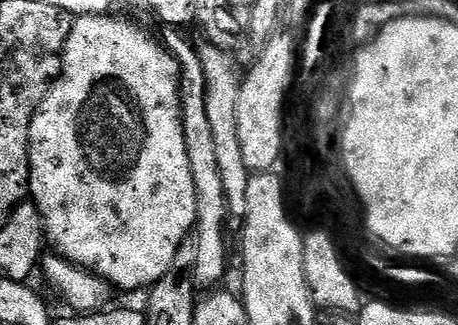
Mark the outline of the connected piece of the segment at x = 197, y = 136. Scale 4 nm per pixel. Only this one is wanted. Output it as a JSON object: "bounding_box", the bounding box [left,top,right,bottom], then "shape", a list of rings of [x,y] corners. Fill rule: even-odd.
{"bounding_box":[160,28,228,288],"shape":[[[166,28],[163,29],[163,34],[160,34],[161,41],[164,43],[167,50],[169,50],[170,55],[174,57],[175,61],[178,62],[178,68],[180,71],[180,101],[182,104],[182,127],[184,128],[184,148],[188,152],[188,168],[192,168],[192,180],[196,184],[196,204],[198,205],[198,214],[194,217],[194,229],[192,231],[192,241],[194,243],[194,251],[196,252],[196,258],[194,260],[194,280],[195,283],[199,287],[202,286],[210,286],[206,288],[214,288],[219,285],[218,282],[221,280],[222,277],[226,274],[226,238],[222,235],[222,217],[227,217],[228,214],[228,207],[226,205],[226,193],[224,192],[224,184],[220,181],[220,168],[218,168],[218,164],[216,161],[216,151],[212,141],[212,128],[209,127],[208,121],[208,110],[206,108],[206,81],[204,80],[203,76],[203,68],[200,64],[200,60],[198,59],[198,53],[196,51],[195,43],[190,43],[188,39],[185,38],[183,31],[178,28]]]}

